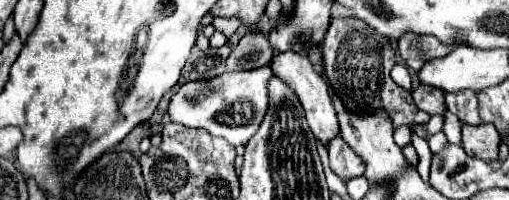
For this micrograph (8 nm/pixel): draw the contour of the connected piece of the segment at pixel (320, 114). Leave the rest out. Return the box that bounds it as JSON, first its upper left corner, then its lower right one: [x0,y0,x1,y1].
[272,52,340,146]

